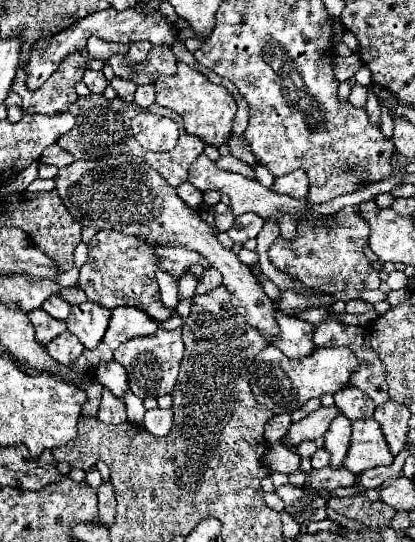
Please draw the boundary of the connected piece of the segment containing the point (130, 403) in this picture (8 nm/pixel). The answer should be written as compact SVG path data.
M128 390L124 402L126 402L126 408L128 408L128 420L134 422L134 424L140 424L142 418L144 418L144 412L146 412L146 408L142 406L142 400Z

